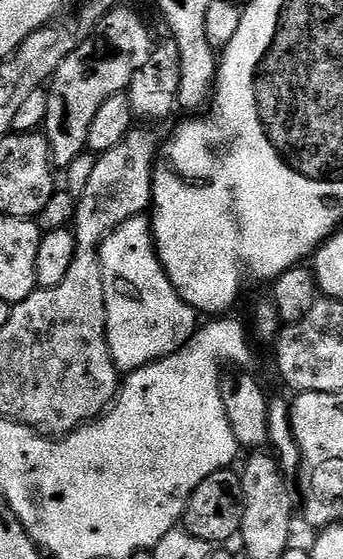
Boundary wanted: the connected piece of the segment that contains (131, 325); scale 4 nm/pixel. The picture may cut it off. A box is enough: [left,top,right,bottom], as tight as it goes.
[98,216,200,371]

